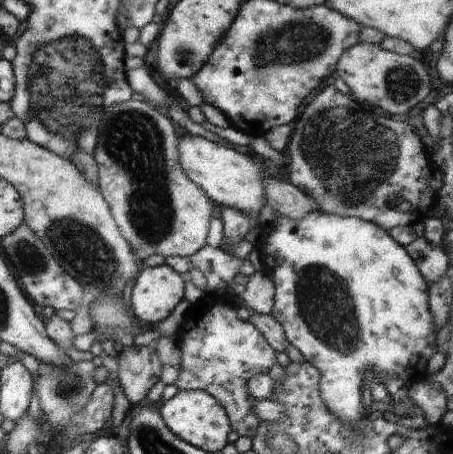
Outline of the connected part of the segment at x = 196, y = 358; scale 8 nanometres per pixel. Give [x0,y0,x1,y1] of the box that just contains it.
[172,297,277,438]

